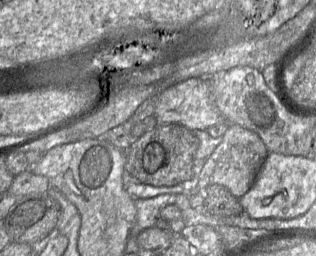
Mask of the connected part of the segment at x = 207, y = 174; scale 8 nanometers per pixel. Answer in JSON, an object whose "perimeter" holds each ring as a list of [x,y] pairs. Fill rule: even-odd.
{"perimeter":[[[229,124],[229,127],[223,135],[220,144],[207,158],[198,177],[195,175],[190,183],[181,183],[187,184],[188,186],[188,193],[183,194],[188,194],[189,197],[190,193],[198,193],[200,191],[203,191],[210,184],[219,184],[226,187],[235,197],[241,198],[244,194],[248,192],[248,190],[252,186],[258,174],[258,171],[260,170],[268,155],[268,152],[269,151],[264,142],[255,132],[237,124]]]}

